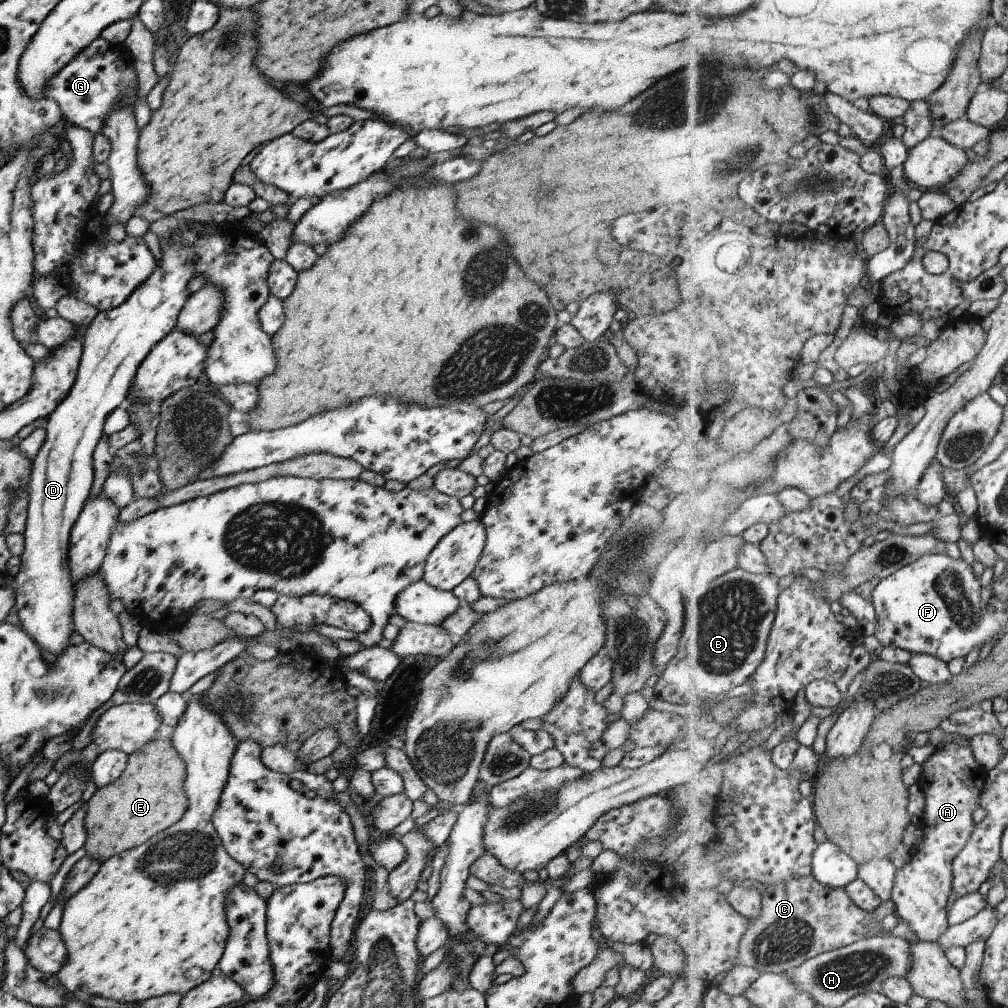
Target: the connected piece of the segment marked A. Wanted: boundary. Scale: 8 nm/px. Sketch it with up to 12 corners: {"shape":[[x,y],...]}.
{"shape":[[959,733],[922,763],[925,839],[897,869],[898,919],[929,942],[951,926],[952,864],[988,771]]}

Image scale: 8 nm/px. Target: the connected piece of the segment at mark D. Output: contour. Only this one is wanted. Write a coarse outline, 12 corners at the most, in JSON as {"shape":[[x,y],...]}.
{"shape":[[196,257],[86,326],[30,464],[12,618],[57,656],[73,632],[67,541],[105,417],[175,326]]}

